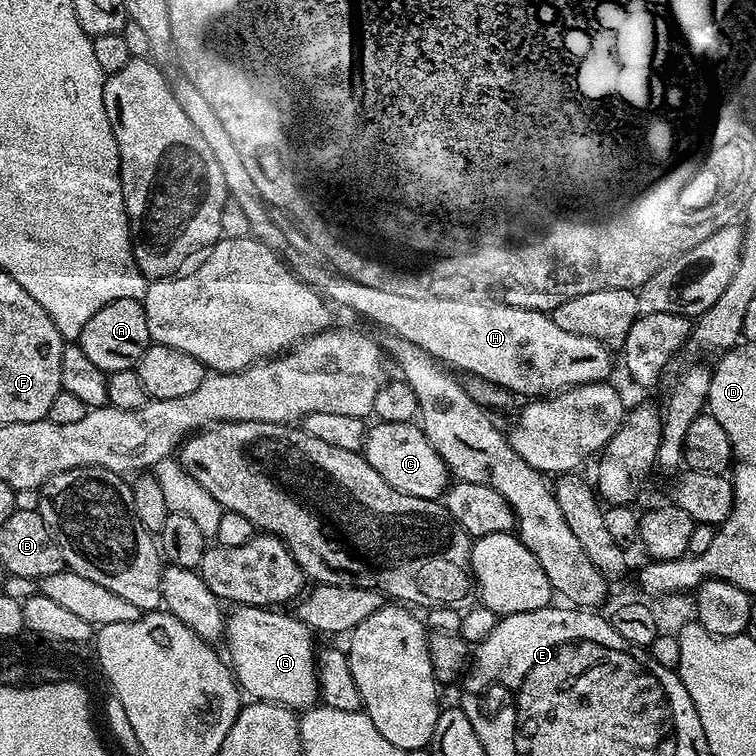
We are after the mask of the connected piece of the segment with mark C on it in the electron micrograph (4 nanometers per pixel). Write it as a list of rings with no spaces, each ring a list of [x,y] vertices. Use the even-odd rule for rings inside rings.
[[[376,422],[373,425],[373,428],[371,425],[367,429],[366,443],[362,449],[370,466],[374,466],[374,470],[378,470],[378,474],[382,474],[382,478],[394,486],[394,490],[402,490],[402,494],[410,494],[414,498],[439,501],[450,483],[450,473],[434,446],[430,446],[423,427],[416,422]]]

